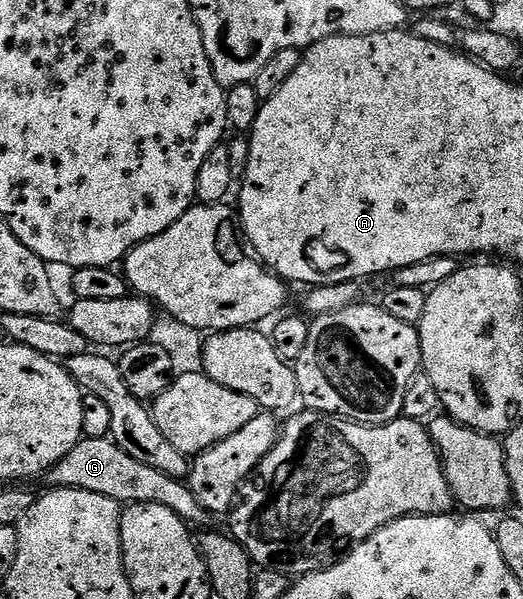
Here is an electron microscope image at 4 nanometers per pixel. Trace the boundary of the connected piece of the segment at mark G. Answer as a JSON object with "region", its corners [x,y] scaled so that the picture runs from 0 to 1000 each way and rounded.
{"region":[[[155,731],[99,781],[86,790],[88,813],[145,815],[147,818],[178,818],[178,825],[201,825],[201,831],[220,835],[229,845],[247,841],[298,841],[331,851],[359,876],[382,875],[382,883],[405,880],[407,863],[392,845],[369,831],[369,818],[361,818],[356,805],[338,798],[323,798],[323,791],[308,791],[308,785],[293,785],[272,771],[260,771],[249,758],[239,758],[231,745],[207,731]]]}

